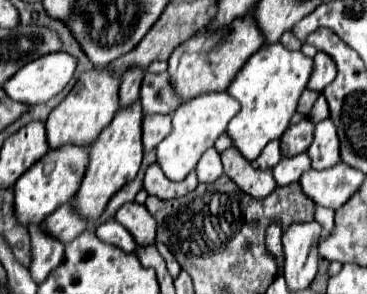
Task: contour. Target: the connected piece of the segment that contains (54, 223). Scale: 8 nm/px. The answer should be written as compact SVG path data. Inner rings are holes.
M65 202L59 210L43 220L43 228L63 244L71 242L71 238L77 238L79 232L87 230L87 224L89 222L83 222L83 218L75 218L75 214L71 214L71 202Z

